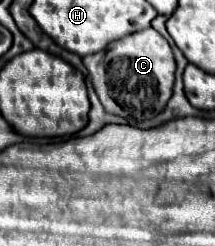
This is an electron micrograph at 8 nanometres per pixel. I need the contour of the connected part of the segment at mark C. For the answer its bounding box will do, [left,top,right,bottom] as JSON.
[85,28,175,122]

